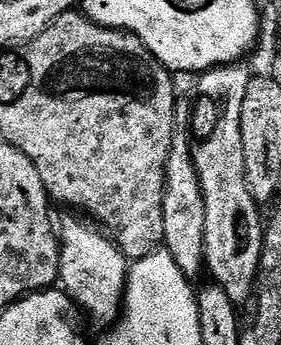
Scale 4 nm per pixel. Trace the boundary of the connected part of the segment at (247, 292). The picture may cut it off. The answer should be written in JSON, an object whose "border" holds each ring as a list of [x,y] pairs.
{"border":[[[217,67],[199,76],[199,94],[216,98],[222,104],[222,113],[214,133],[208,139],[195,144],[192,155],[205,201],[204,261],[207,272],[212,272],[215,284],[226,291],[235,306],[243,307],[247,301],[249,304],[253,300],[256,291],[256,278],[260,275],[260,256],[264,250],[265,228],[262,226],[262,217],[260,221],[261,206],[252,195],[245,179],[245,151],[242,144],[242,100],[246,99],[252,73],[236,68],[240,67]]]}

